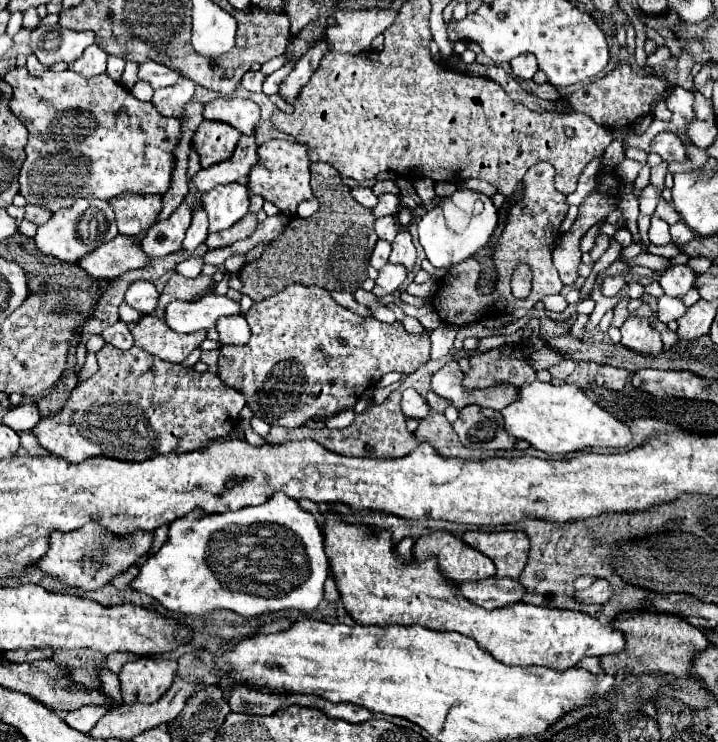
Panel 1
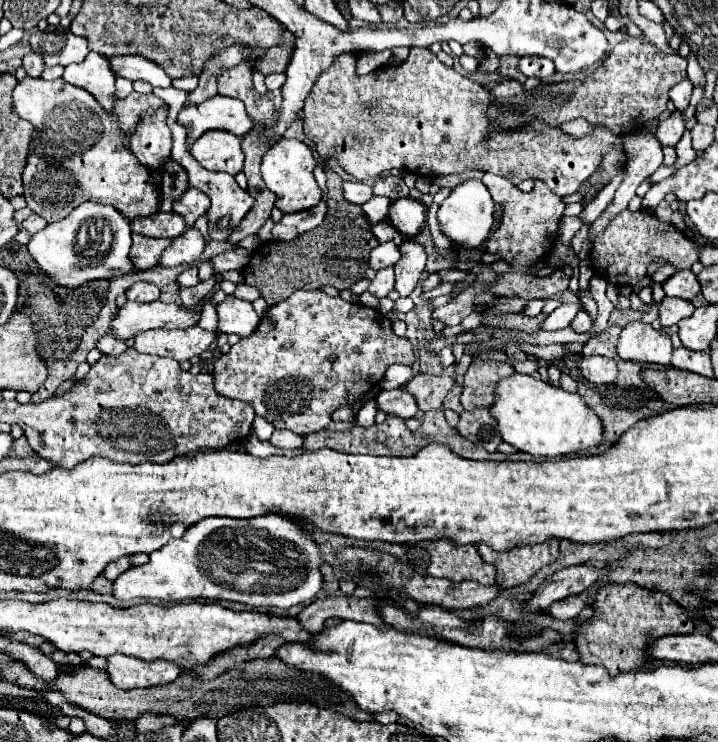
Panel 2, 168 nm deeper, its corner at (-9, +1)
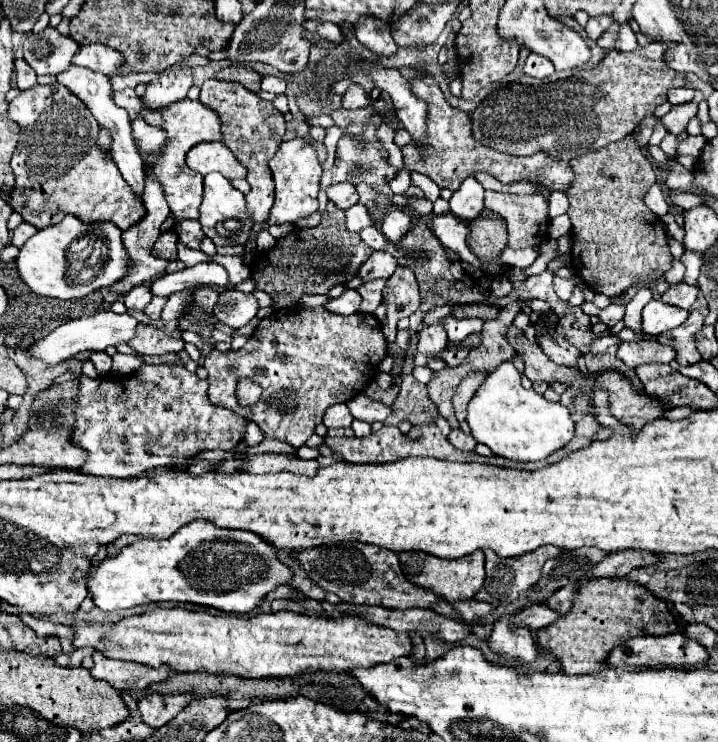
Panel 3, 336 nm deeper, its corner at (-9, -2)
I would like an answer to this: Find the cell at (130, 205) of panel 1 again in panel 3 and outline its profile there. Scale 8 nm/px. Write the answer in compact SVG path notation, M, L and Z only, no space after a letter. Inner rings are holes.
M182 220L176 226L176 234L178 234L180 242L184 242L188 248L200 250L200 244L204 240L204 232L202 232L198 220Z

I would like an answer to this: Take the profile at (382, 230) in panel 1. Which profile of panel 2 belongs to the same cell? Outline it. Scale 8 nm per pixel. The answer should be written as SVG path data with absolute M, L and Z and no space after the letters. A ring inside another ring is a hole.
M380 221L380 223L372 225L372 233L376 235L376 239L378 239L380 243L384 243L384 241L392 241L392 243L400 245L400 243L404 241L402 233L398 233L388 221Z

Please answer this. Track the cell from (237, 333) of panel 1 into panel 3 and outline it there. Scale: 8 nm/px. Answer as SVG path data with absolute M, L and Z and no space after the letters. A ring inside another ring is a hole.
M226 290L218 296L214 314L222 324L232 326L234 330L246 326L258 312L258 300L254 294L244 294L238 290Z

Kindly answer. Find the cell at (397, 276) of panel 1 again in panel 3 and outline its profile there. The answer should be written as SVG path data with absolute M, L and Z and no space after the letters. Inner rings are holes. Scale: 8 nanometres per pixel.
M370 280L362 284L356 292L362 296L362 302L358 306L358 312L364 314L374 314L378 304L382 302L382 288L386 286L386 280Z

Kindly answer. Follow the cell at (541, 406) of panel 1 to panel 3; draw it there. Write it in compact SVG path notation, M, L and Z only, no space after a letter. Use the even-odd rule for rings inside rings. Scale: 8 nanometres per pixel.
M510 360L488 372L486 380L468 402L466 422L480 444L486 444L496 456L516 462L544 460L574 436L574 422L568 408L548 402L532 388L526 390L520 384L520 372Z

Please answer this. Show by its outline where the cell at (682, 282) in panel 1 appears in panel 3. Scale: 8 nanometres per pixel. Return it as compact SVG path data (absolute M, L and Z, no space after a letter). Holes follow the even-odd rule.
M680 282L680 284L674 284L674 286L670 286L670 290L662 294L662 302L666 302L666 304L672 304L672 306L678 306L678 308L684 308L684 310L688 310L688 308L694 304L694 300L696 300L696 294L698 294L698 288L694 288L694 286L688 286L688 284Z

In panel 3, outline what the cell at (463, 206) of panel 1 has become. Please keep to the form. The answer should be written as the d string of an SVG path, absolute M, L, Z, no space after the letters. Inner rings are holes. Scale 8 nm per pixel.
M468 176L450 198L450 212L464 222L474 220L484 208L484 188L474 176Z

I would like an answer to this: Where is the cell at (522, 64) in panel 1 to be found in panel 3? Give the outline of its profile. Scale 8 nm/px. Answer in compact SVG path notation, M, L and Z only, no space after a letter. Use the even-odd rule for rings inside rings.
M530 54L526 58L526 64L524 64L524 72L528 76L534 76L534 78L548 78L550 74L554 74L554 68L552 68L552 62L546 58L546 56L540 56L540 54Z

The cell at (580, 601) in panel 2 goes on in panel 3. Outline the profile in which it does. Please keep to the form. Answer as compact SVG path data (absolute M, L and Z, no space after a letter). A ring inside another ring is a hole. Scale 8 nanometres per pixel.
M538 604L532 608L526 608L522 612L518 612L512 618L512 626L522 626L522 628L530 628L532 632L556 622L560 618L560 614L556 614L554 610L550 610L546 604Z

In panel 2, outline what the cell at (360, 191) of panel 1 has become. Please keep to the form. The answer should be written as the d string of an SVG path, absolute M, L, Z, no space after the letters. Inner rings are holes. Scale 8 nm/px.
M344 181L344 197L350 203L358 203L364 205L366 201L370 201L374 197L372 187L368 183L358 183L358 181Z

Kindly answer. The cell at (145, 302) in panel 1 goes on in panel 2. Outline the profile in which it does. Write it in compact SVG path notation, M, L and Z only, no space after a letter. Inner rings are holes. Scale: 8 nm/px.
M134 283L128 291L126 297L130 301L138 301L138 303L152 303L160 299L160 289L154 283Z

